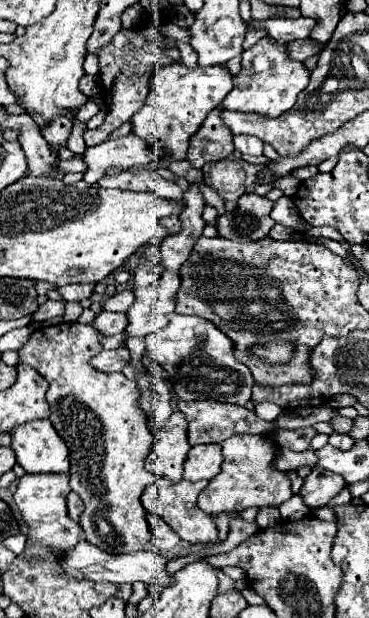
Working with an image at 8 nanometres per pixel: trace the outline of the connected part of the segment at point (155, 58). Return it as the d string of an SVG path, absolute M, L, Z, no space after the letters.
M122 28L112 42L100 52L100 80L104 84L104 88L110 90L112 94L112 112L106 116L104 124L96 130L86 130L84 140L88 146L100 144L104 142L116 128L120 128L124 122L130 122L130 118L142 108L146 94L148 94L148 82L150 76L156 68L172 64L170 58L166 58L164 50L154 48L140 32L140 28L136 30L126 30Z

